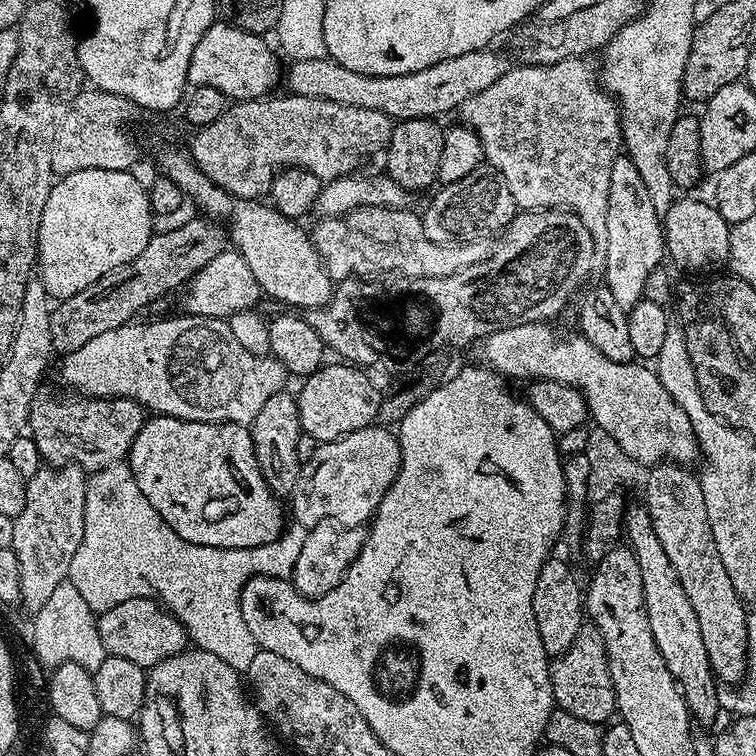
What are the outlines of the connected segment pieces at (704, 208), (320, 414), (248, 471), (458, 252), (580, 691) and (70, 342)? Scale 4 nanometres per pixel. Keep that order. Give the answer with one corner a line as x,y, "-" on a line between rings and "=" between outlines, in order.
678,198
670,210
662,217
664,225
664,246
667,259
673,260
688,274
712,274
728,264
730,234
732,229
722,218
722,214
711,203
704,200
684,200
=
348,362
325,363
324,367
319,368
313,376
307,377
304,384
296,396
296,406
298,418
300,419
300,431
306,435
312,435
319,442
337,440
339,436
350,434
354,430
362,430
369,427
376,420
376,415
380,409
382,392
372,385
372,380
367,376
367,371
353,366
=
156,414
145,419
142,430
138,430
126,462
132,468
134,482
138,482
138,490
146,494
146,502
186,542
215,548
253,548
274,542
286,527
285,505
283,508
266,486
262,470
258,470
258,458
254,458
251,431
243,424
211,424
=
366,206
365,208
355,208
353,212
348,212
344,216
325,216
319,222
320,225
316,229
311,229
310,235
312,237
312,244
318,250
320,260
324,263
324,268
328,272
328,277
333,282
348,282
351,281
351,276
355,278
380,278
385,274
395,274
397,276
421,276
430,281
432,278
442,278
454,274
458,270
462,270
471,264
477,264
479,260
485,260
490,251
490,244
488,240
475,240
469,244
439,244
438,242
430,242
430,238
426,238
426,230
424,229
424,221
419,211
412,212
411,207
406,208
383,208
382,206
=
590,622
584,623
574,634
574,642
562,653
555,657
550,664
552,670
552,698
555,707
566,710
566,714
575,714
578,718
586,718
586,722
603,725
613,719
616,712
616,695
614,686
610,682
610,666
606,646
602,642
602,634
=
207,218
186,222
186,226
178,226
178,230
156,232
138,258
126,266
118,266
118,270
110,270
110,274
98,278
98,282
86,286
86,290
59,301
53,307
50,322
53,349
60,354
73,352
78,346
86,346
90,338
98,338
98,334
106,334
106,330
135,321
139,317
136,315
147,304
154,303
159,296
175,288
183,289
202,266
206,266
206,262
214,262
218,254
229,251
229,248
230,236
225,225

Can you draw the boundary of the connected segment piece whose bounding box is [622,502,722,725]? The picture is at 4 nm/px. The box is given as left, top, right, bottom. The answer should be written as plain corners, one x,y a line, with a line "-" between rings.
643,502
629,503
625,507
622,532
626,537
627,547
632,549
632,556
638,562
638,571
642,573
644,609
650,622
650,634
654,634
654,642
662,659
684,696
689,717
697,725
708,724
722,712
718,681
710,666
710,654
706,654
706,642
702,642
698,618
690,607
690,597
670,563
666,549
662,547
662,541
658,539
658,534
654,534
654,522
650,522
648,507

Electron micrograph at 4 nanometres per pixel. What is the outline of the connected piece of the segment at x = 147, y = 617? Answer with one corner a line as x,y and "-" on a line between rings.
147,596
118,602
118,606
99,613
96,625
107,655
126,658
145,670
153,668
158,662
174,654
185,651
190,644
188,631
184,629
182,622
178,622
178,618
163,604

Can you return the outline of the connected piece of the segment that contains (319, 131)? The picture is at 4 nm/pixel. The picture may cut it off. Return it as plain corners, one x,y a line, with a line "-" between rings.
291,94
284,96
269,95
259,100
242,100
229,103
228,109
218,118
218,122
210,122
210,126
199,129
195,133
190,151
192,160
200,167
202,174
210,178
222,190
226,190
241,200
264,198
272,191
274,178
286,168
310,170
322,182
337,180
340,176
350,176
367,156
376,152
376,160
380,166
387,165
388,143
392,133
393,121
378,110
366,110
362,106
342,106
338,102
330,102
322,98
302,98

